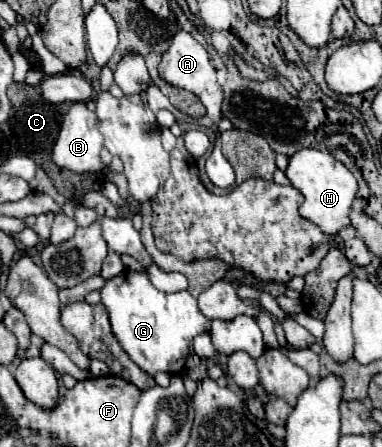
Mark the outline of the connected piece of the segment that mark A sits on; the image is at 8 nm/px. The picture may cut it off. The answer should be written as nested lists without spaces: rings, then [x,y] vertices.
[[[180,29],[180,31],[174,35],[168,53],[162,55],[162,61],[160,61],[160,65],[158,65],[158,73],[160,73],[160,77],[162,77],[166,83],[170,83],[170,85],[174,85],[174,87],[180,87],[180,89],[184,89],[184,91],[194,93],[194,95],[202,101],[202,105],[206,107],[206,115],[200,117],[200,119],[192,119],[192,117],[180,113],[170,101],[166,101],[166,95],[162,95],[162,91],[160,91],[158,87],[148,87],[148,89],[142,93],[142,97],[144,97],[146,103],[148,103],[148,107],[150,107],[154,113],[156,113],[158,109],[168,109],[168,111],[174,113],[176,121],[188,121],[188,123],[204,125],[204,127],[210,127],[210,129],[214,129],[214,131],[218,133],[218,123],[220,123],[220,119],[222,119],[222,113],[220,113],[222,87],[220,87],[220,83],[218,83],[218,79],[216,79],[216,69],[210,65],[210,55],[208,55],[208,51],[206,51],[188,31],[182,31],[182,29]]]

